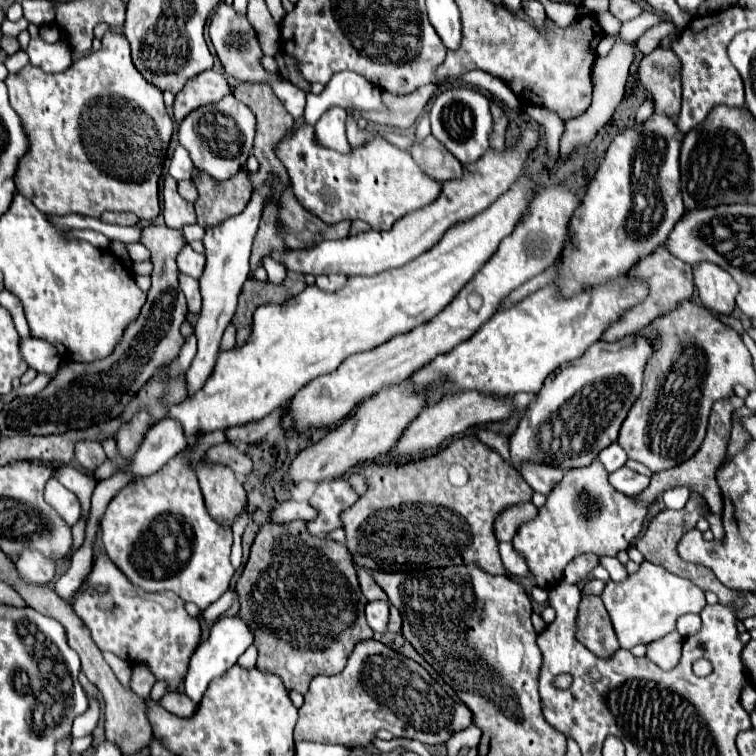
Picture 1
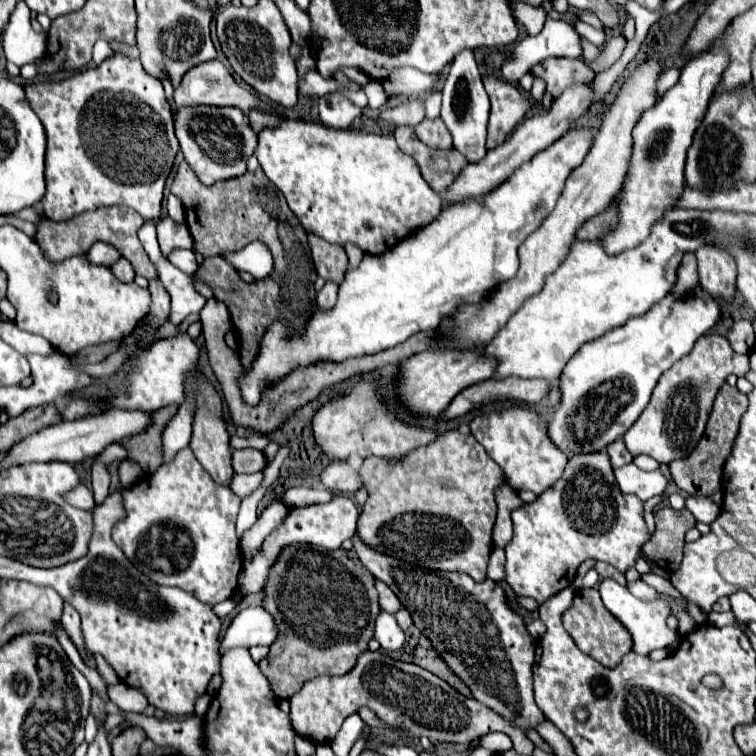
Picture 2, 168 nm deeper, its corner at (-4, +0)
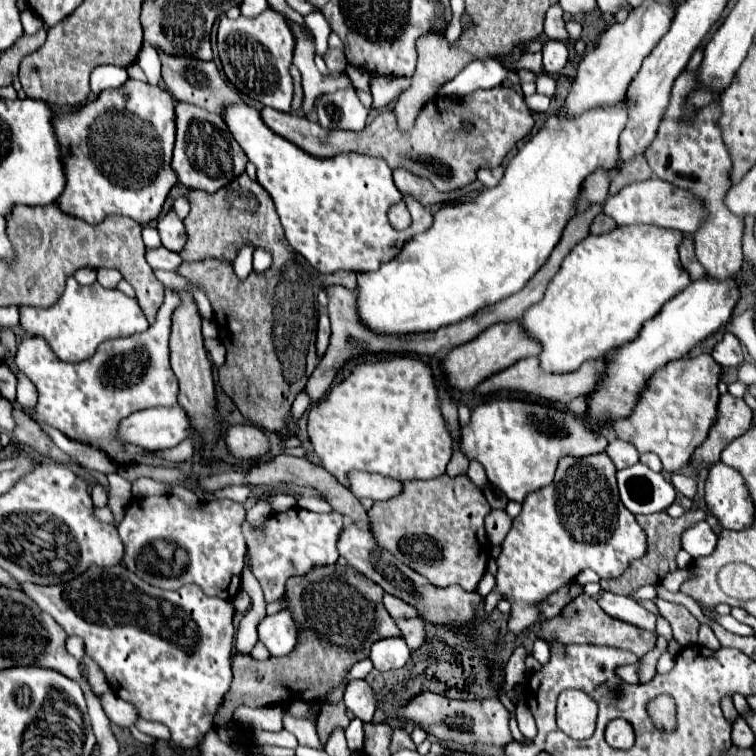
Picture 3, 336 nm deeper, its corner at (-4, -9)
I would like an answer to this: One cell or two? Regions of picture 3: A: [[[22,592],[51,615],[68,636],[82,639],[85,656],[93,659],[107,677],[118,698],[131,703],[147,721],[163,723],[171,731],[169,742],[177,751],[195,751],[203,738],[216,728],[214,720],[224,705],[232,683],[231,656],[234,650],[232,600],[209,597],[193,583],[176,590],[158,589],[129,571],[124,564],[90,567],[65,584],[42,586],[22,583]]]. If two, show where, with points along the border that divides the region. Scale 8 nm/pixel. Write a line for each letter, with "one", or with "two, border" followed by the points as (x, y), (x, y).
A: one

